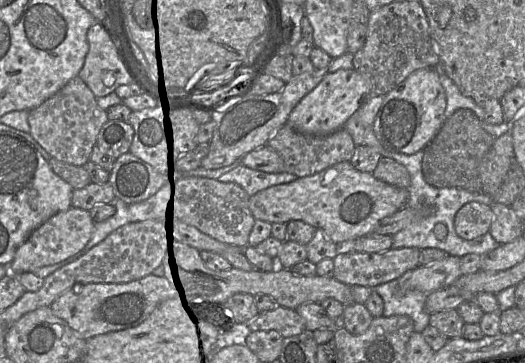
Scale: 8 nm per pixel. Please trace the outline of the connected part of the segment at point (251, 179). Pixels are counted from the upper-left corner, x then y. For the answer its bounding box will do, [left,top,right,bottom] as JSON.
[218,164,298,196]

